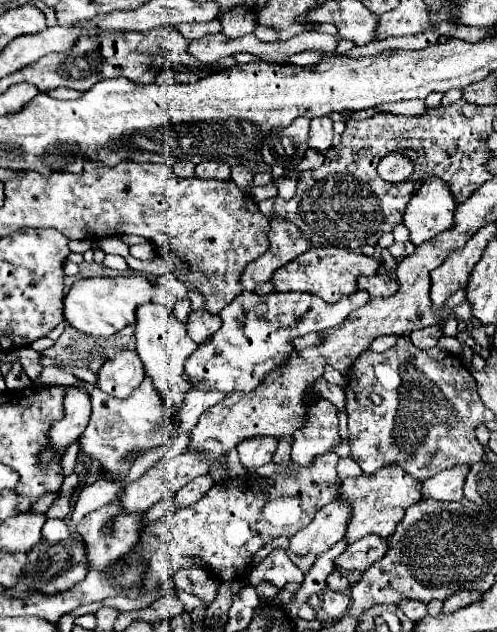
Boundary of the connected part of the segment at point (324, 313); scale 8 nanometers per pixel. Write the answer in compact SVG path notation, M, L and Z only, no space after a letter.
M365 290L344 296L337 304L327 304L313 294L301 292L271 292L265 296L241 292L219 312L223 326L187 358L185 372L189 382L195 390L203 392L253 392L271 370L287 366L289 354L295 350L291 344L293 338L333 328L369 300L370 295Z

